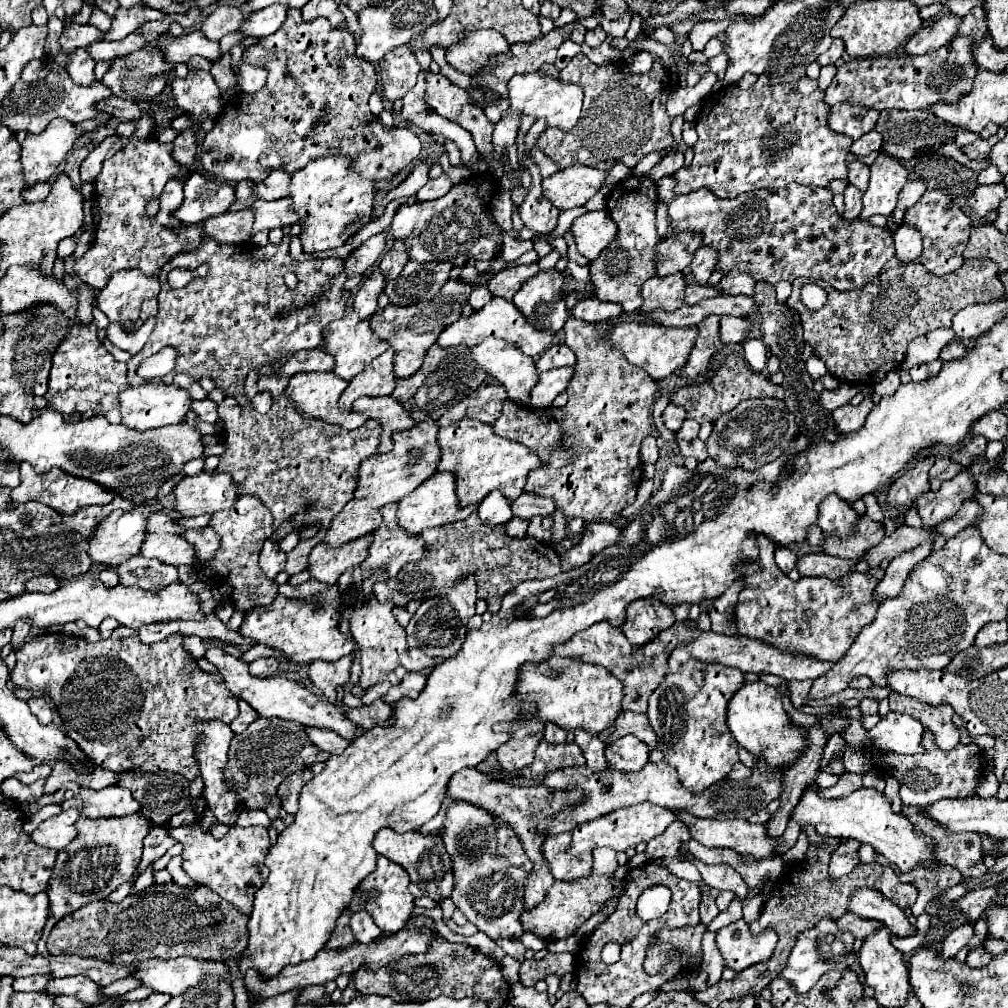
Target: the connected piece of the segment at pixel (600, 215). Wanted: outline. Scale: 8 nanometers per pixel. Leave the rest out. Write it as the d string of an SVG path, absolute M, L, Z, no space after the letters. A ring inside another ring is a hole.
M607 210L587 212L579 216L573 222L571 230L579 252L589 262L593 262L617 238L617 224L611 220Z

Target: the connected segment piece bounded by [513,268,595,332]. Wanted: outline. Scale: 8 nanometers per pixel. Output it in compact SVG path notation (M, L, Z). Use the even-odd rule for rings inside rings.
M555 268L543 270L543 272L539 272L537 276L529 278L529 280L521 286L521 290L513 296L513 302L515 302L515 306L525 314L525 318L527 318L531 324L535 324L535 326L539 326L539 328L543 328L543 330L559 332L559 330L563 328L563 324L567 322L567 318L569 318L569 308L567 308L567 304L565 304L567 292L575 292L575 294L577 294L577 300L585 300L585 298L593 296L593 292L595 292L593 280L589 278L587 282L577 282L577 280L575 280L573 276L569 276L567 272L559 272L559 270L555 270Z

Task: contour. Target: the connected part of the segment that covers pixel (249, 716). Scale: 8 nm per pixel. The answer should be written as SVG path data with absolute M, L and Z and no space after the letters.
M245 700L239 702L239 710L241 710L239 716L231 722L231 730L233 730L235 734L241 734L241 732L251 724L251 722L255 722L255 720L259 718L259 714L257 714L257 712L255 712L255 710L245 702Z

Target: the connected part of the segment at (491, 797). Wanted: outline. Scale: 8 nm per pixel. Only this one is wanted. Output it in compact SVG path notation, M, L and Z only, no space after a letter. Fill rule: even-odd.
M467 768L467 770L459 770L459 774L455 774L451 778L447 796L451 800L465 800L465 802L475 804L479 808L485 808L491 814L495 814L501 822L507 822L507 824L513 826L513 830L517 830L527 856L535 864L533 872L527 874L527 882L525 882L525 908L537 906L543 900L543 894L547 894L547 890L551 888L551 882L555 882L553 876L551 876L551 870L547 866L547 860L545 860L545 856L541 852L541 846L545 842L545 834L539 834L537 820L543 818L543 816L559 814L565 808L573 808L573 806L583 804L585 802L585 792L583 790L551 790L551 788L547 788L543 784L529 786L529 788L511 786L507 782L493 780L491 776L479 772L477 768Z

